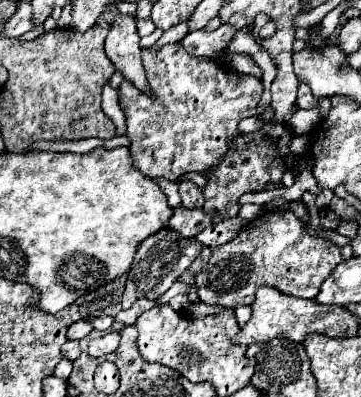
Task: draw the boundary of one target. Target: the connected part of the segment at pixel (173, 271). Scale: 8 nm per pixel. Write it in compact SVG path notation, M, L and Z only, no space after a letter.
M162 229L156 235L150 235L148 239L144 239L138 245L134 261L132 261L130 271L128 271L126 289L122 295L122 307L128 309L140 297L158 299L186 271L186 267L200 255L200 251L202 251L202 243L198 239L182 237L180 233L176 233L172 229Z

